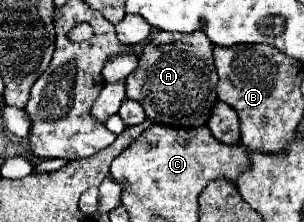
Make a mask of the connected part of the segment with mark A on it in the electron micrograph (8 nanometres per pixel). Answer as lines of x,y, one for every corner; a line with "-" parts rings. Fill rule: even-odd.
158,31
140,53
136,71
126,79
126,97
138,101
146,117
156,125
198,129
204,127
216,105
218,75
214,69
214,47
206,35
176,35

